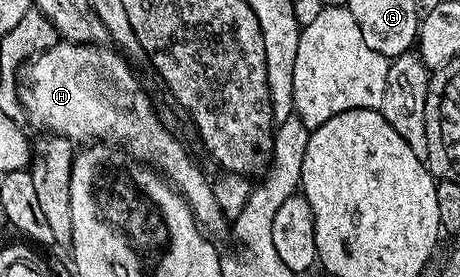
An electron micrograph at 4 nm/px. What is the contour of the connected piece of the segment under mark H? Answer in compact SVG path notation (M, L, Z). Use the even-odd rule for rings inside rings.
M59 40L55 46L36 54L18 72L19 102L23 105L26 121L40 126L40 131L70 138L75 144L87 144L92 140L110 140L115 144L125 144L130 157L140 163L150 164L183 195L191 206L191 211L195 213L195 221L204 231L221 229L225 225L225 219L222 208L217 204L212 179L203 175L202 170L187 155L186 148L163 127L150 96L143 91L142 84L135 79L127 65L128 59L110 45Z

